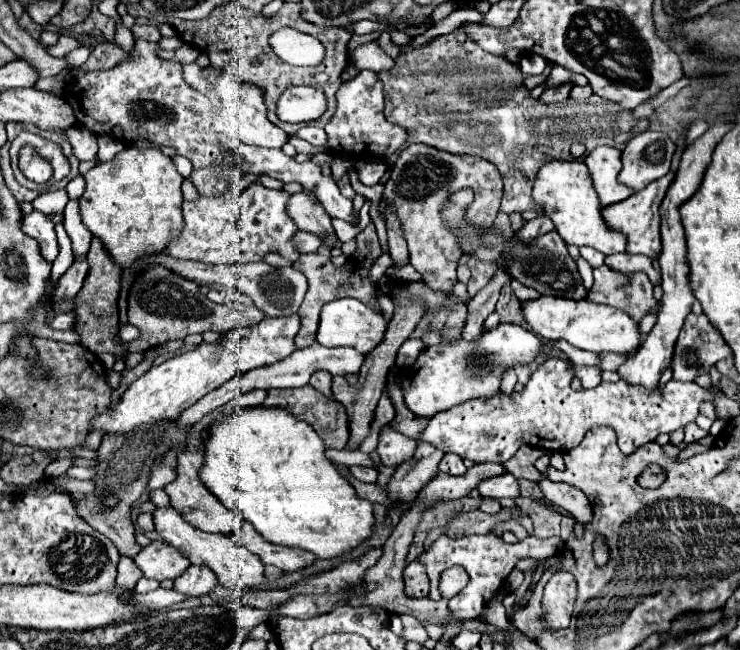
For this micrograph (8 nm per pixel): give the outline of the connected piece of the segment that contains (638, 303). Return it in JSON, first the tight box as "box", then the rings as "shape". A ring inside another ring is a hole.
{"box":[587,264,657,320],"shape":[[[605,264],[601,268],[595,268],[593,274],[595,284],[587,296],[587,300],[591,302],[621,308],[633,320],[641,320],[649,312],[649,308],[657,304],[653,298],[653,286],[643,272],[631,274],[631,284],[629,274],[617,272]]]}

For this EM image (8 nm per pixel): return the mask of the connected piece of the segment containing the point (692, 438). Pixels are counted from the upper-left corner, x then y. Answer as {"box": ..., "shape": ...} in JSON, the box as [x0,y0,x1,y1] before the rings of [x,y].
{"box":[685,422,709,444],"shape":[[[691,422],[691,424],[687,424],[685,426],[685,444],[691,444],[691,442],[697,442],[697,440],[701,440],[701,438],[705,438],[709,432],[705,432],[705,430],[701,430],[695,422]]]}

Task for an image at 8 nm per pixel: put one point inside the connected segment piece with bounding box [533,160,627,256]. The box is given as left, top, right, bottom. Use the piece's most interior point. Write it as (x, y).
(563, 190)

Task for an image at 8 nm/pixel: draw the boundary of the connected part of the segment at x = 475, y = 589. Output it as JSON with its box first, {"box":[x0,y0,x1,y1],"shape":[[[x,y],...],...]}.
{"box":[419,534,545,620],"shape":[[[485,534],[485,536],[463,536],[463,538],[455,538],[451,540],[449,536],[441,536],[429,552],[425,552],[419,560],[425,562],[427,566],[427,576],[431,580],[431,590],[429,590],[429,600],[441,600],[441,592],[439,592],[439,578],[441,572],[447,570],[449,566],[461,566],[465,568],[465,572],[469,574],[469,584],[448,601],[448,609],[455,620],[475,620],[481,610],[485,608],[485,604],[493,598],[493,594],[501,588],[501,584],[505,582],[505,578],[509,576],[509,572],[513,570],[513,564],[523,558],[523,556],[533,556],[533,558],[541,558],[545,556],[543,552],[543,544],[531,540],[527,544],[527,552],[523,550],[523,542],[519,544],[505,544],[501,538],[497,538],[495,534]]]}

